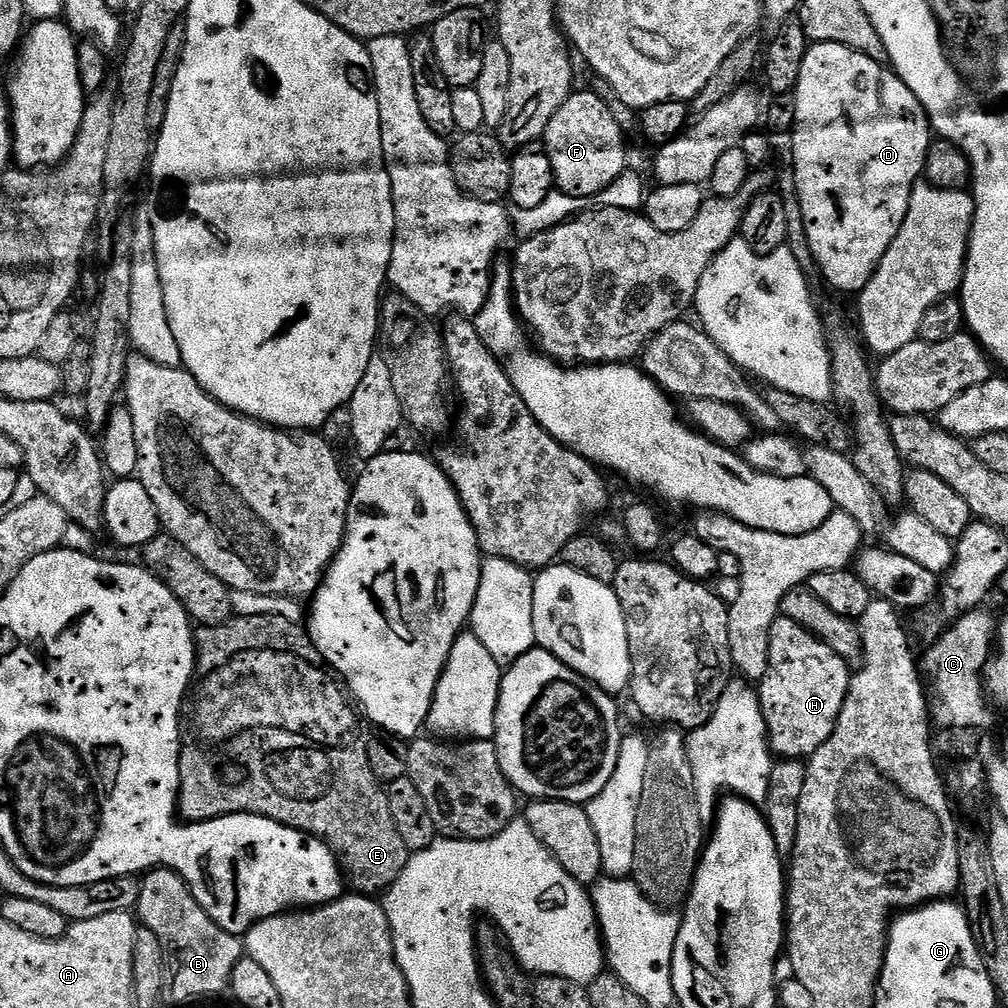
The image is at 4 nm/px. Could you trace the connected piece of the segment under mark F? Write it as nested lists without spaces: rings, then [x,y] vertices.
[[[573,91],[566,102],[550,118],[550,126],[544,132],[542,143],[548,148],[550,154],[550,166],[554,166],[554,178],[556,179],[556,188],[566,193],[568,196],[577,196],[578,198],[595,198],[596,195],[607,193],[608,187],[621,176],[626,170],[624,164],[628,156],[624,153],[624,140],[626,134],[614,122],[614,114],[610,114],[610,106],[601,96],[596,95],[595,91],[580,92]]]

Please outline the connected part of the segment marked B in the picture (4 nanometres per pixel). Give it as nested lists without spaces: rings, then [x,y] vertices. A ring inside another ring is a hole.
[[[159,867],[143,873],[134,912],[139,923],[154,930],[158,942],[162,942],[164,1000],[167,1003],[188,1004],[203,996],[229,991],[234,966],[246,956],[241,937],[222,930],[222,926],[202,910],[187,882],[177,872]]]

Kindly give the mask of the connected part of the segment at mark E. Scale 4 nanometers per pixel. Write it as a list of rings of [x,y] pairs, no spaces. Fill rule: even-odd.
[[[233,615],[231,620],[209,628],[200,626],[195,629],[196,637],[196,674],[186,693],[184,707],[180,713],[180,794],[178,812],[185,821],[199,822],[217,820],[220,816],[265,816],[288,828],[297,828],[308,836],[317,836],[336,854],[341,869],[357,893],[380,894],[391,886],[402,874],[410,855],[406,842],[394,826],[390,815],[390,802],[385,785],[370,770],[368,757],[369,737],[364,736],[360,725],[361,717],[335,672],[328,667],[316,643],[308,637],[307,631],[284,616],[240,616]]]

